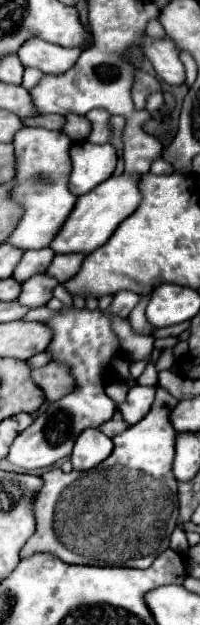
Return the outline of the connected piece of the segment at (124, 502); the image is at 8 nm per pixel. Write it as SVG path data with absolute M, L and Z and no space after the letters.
M157 387L151 411L139 423L113 437L113 453L103 461L105 467L113 469L105 469L99 463L89 471L63 473L61 469L51 469L43 473L43 487L33 501L37 531L21 549L21 557L53 553L69 565L151 567L157 555L169 549L169 537L179 515L177 479L171 471L177 435L169 423L173 405L177 405L177 399Z

